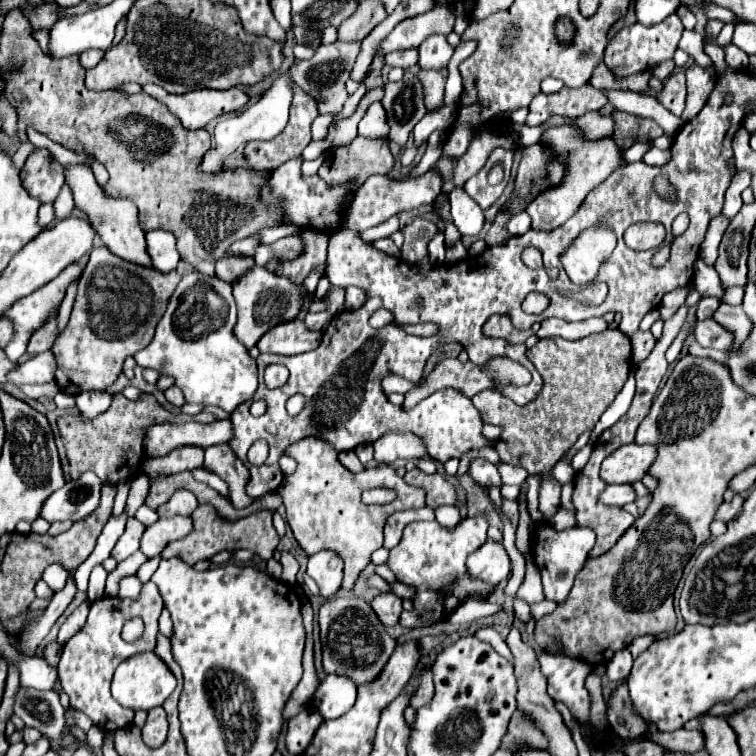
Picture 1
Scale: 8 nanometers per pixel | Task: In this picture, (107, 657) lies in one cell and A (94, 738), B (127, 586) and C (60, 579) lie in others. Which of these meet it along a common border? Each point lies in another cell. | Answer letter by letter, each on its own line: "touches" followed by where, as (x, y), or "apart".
A: touches (101, 728)
B: touches (133, 598)
C: apart

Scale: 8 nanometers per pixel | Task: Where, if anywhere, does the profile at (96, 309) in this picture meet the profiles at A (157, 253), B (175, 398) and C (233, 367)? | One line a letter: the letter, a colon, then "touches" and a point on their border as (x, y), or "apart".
A: touches (162, 271)
B: apart
C: touches (159, 319)

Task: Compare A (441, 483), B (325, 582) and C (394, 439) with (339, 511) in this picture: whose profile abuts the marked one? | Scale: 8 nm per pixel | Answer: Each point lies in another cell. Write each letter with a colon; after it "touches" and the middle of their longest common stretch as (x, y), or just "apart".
A: touches (417, 485)
B: touches (339, 555)
C: touches (381, 463)

